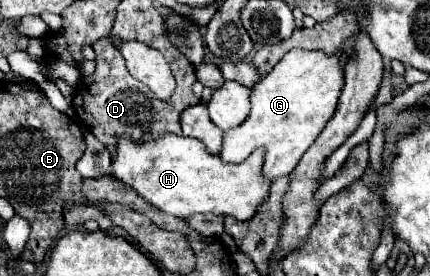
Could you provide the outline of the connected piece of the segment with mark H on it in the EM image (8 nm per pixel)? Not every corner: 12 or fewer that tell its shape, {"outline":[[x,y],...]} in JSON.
{"outline":[[192,137],[118,139],[112,175],[176,217],[248,221],[264,149],[232,165]]}

